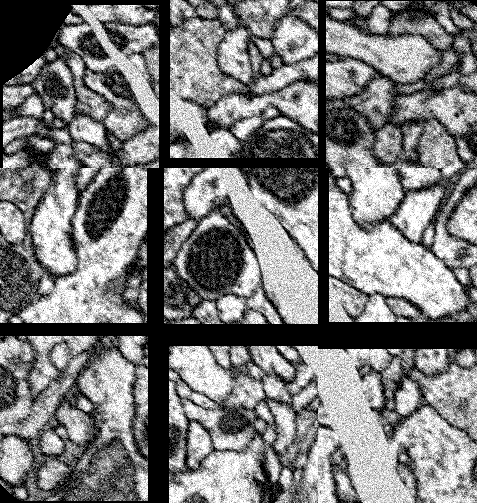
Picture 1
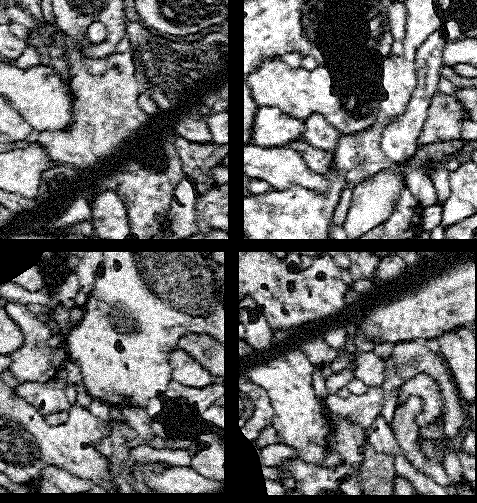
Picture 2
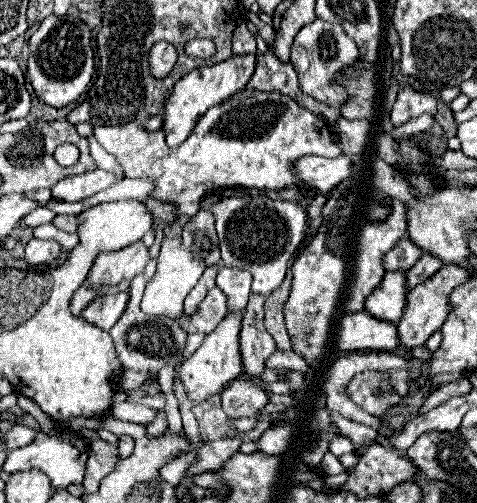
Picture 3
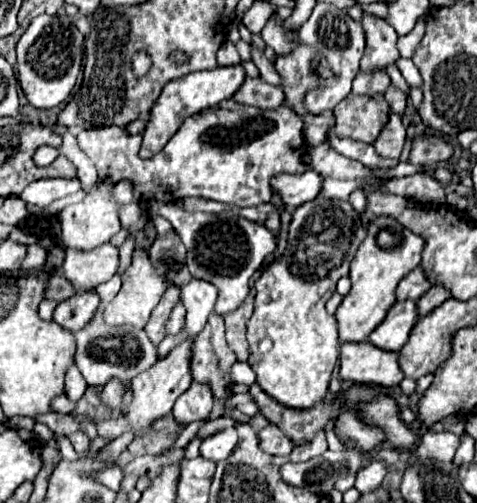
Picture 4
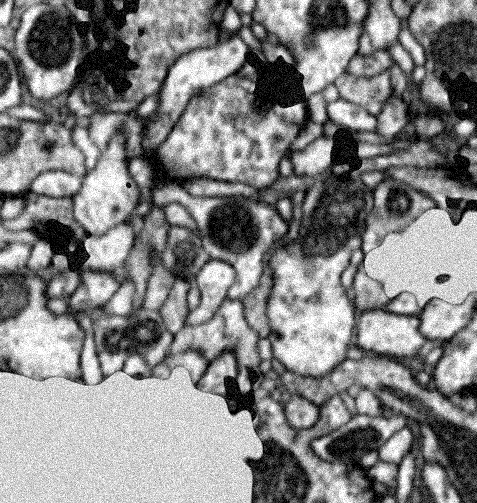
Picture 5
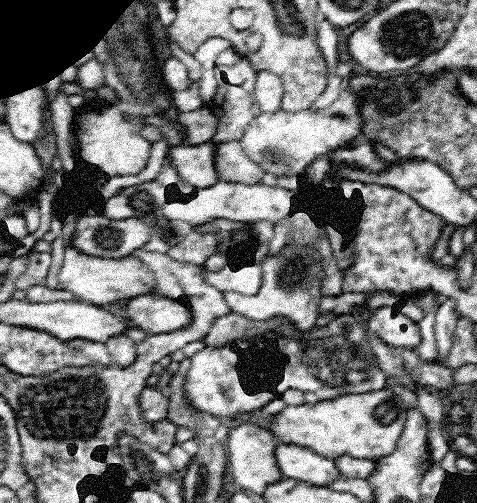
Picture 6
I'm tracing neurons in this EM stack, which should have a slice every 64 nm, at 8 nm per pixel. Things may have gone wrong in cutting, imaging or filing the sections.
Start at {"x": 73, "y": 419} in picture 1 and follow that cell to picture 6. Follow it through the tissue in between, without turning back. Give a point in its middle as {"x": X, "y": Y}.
{"x": 174, "y": 75}

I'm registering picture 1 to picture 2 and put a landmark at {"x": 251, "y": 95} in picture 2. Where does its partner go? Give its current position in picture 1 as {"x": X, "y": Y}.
{"x": 400, "y": 199}

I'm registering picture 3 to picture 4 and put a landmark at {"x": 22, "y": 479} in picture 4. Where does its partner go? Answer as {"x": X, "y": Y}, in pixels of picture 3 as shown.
{"x": 72, "y": 478}

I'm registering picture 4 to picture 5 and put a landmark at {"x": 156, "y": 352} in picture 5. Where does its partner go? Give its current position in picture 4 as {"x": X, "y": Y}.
{"x": 138, "y": 367}

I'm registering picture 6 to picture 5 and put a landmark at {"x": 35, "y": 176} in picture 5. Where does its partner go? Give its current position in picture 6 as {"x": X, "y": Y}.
{"x": 269, "y": 69}

